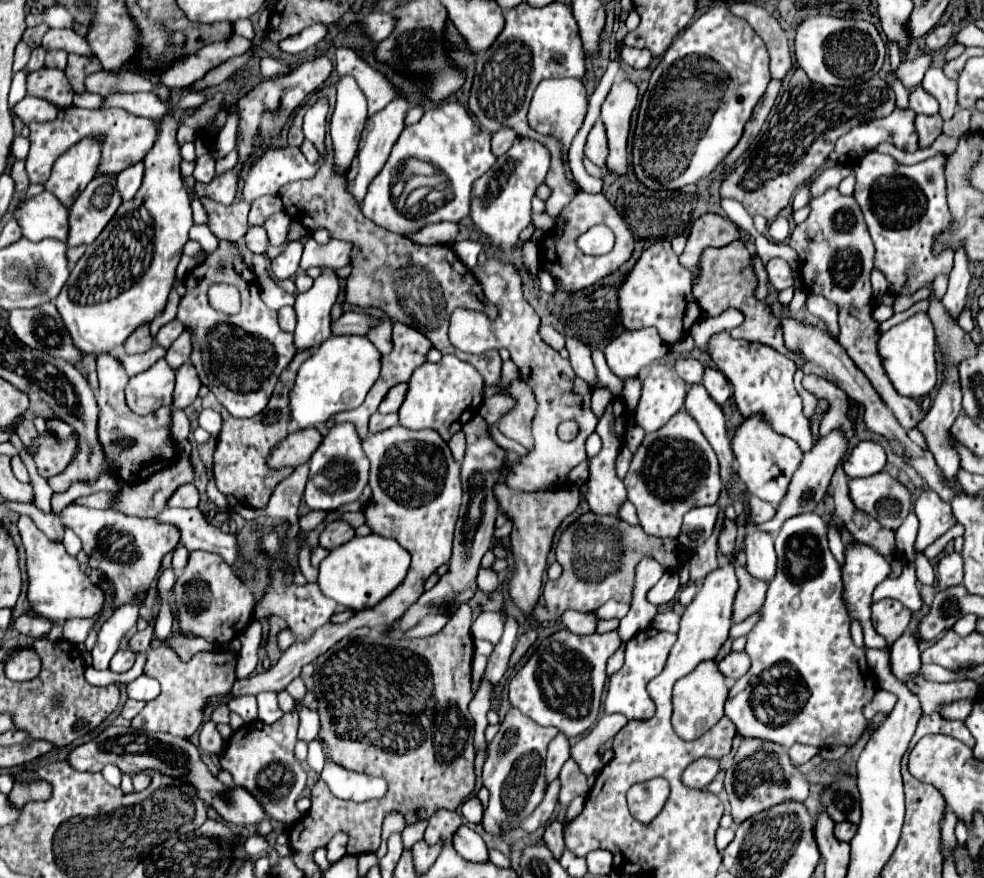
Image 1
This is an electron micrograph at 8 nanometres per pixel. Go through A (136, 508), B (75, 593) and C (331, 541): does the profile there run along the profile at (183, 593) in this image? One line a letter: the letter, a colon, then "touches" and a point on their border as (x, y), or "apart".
A: apart
B: apart
C: apart

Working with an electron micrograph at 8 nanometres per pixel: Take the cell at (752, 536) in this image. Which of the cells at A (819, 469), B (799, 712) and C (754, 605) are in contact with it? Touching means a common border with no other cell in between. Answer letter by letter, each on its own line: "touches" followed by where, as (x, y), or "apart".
A: touches (763, 531)
B: touches (775, 552)
C: touches (749, 572)

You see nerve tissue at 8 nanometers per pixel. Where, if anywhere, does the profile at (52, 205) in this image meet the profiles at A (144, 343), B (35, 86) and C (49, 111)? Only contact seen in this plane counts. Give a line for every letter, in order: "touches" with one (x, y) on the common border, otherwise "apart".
A: apart
B: apart
C: apart

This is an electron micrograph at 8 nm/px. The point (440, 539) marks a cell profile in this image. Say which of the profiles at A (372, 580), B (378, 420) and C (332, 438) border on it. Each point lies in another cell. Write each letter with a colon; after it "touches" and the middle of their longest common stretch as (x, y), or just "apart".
A: touches (401, 581)
B: touches (385, 429)
C: touches (368, 459)

